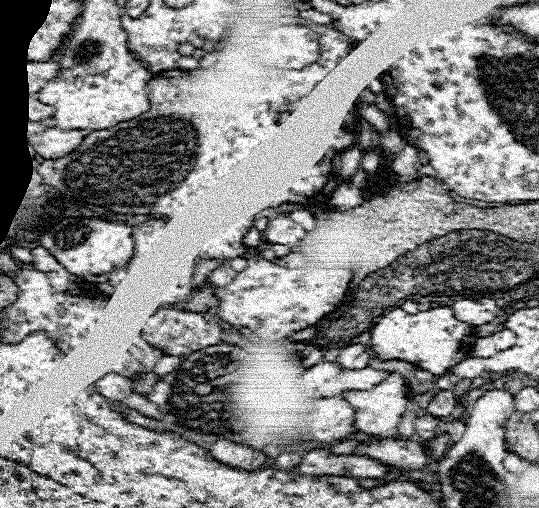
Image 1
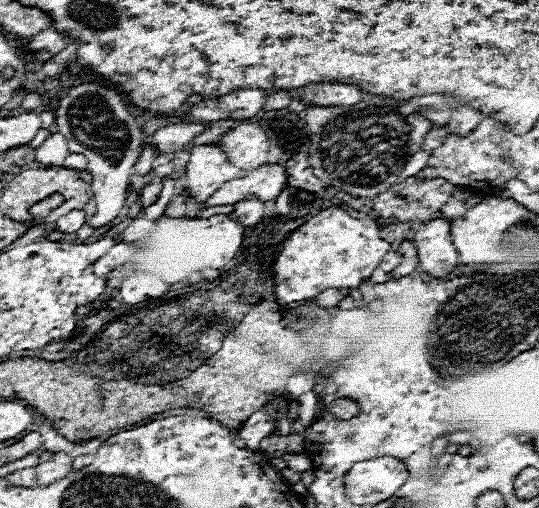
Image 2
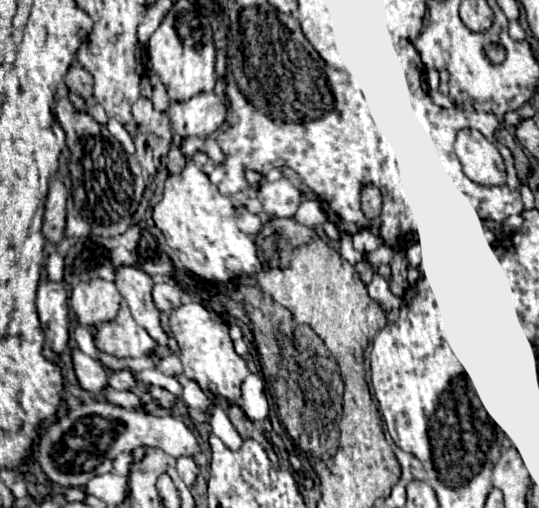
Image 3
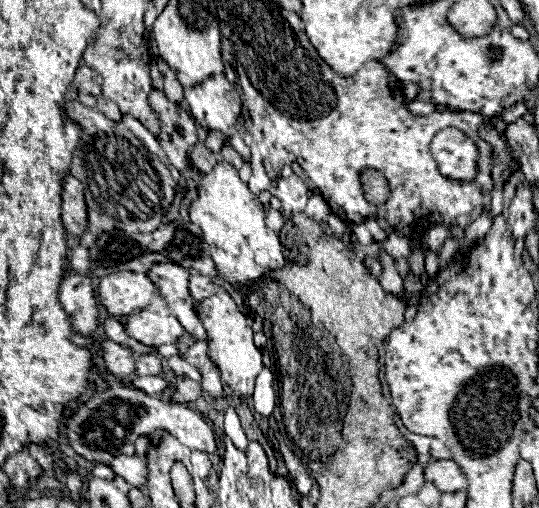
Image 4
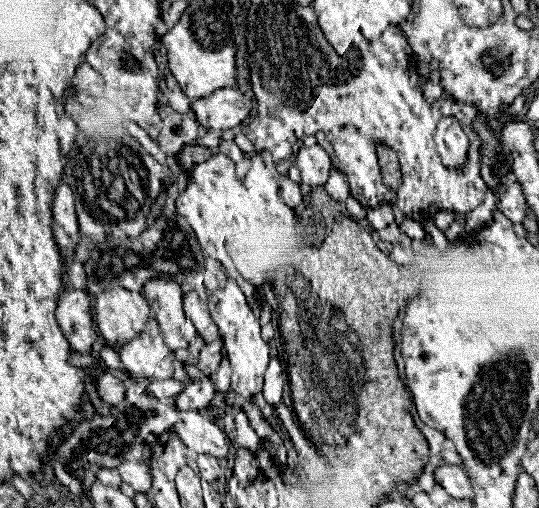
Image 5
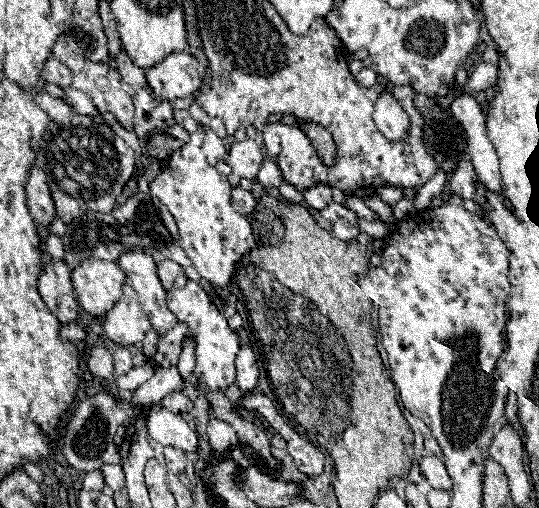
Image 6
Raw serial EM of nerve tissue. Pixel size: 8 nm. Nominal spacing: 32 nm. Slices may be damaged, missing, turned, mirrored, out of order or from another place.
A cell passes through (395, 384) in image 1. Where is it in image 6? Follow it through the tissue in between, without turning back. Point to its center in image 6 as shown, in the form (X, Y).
(126, 324)

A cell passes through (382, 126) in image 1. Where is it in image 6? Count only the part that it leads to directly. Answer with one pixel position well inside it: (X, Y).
(390, 194)

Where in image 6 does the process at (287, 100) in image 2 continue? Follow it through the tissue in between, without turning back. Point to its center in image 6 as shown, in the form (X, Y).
(54, 246)

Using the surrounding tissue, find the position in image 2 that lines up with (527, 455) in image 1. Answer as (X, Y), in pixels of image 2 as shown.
(65, 173)

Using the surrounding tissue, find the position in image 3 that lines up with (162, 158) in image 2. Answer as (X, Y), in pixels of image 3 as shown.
(112, 381)

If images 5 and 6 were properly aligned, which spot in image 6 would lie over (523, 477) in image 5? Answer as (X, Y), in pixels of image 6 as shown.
(493, 464)

